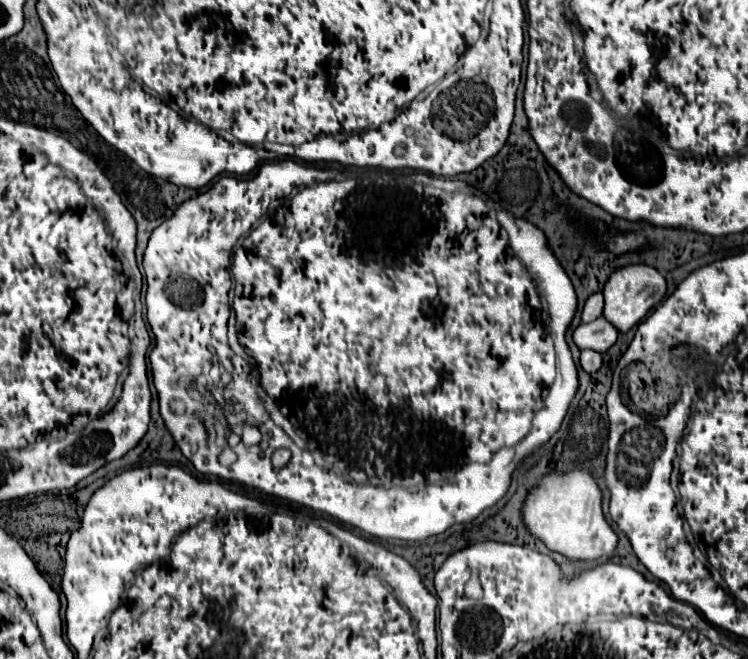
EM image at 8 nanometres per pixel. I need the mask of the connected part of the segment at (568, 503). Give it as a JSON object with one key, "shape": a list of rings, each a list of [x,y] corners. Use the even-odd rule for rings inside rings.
{"shape":[[[588,469],[554,471],[540,477],[522,505],[522,523],[532,537],[570,561],[594,561],[602,555],[612,557],[618,545],[618,535],[602,513],[602,489]]]}

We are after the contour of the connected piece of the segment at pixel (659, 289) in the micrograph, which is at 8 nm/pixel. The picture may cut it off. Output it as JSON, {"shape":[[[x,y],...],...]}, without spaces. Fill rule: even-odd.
{"shape":[[[628,265],[610,275],[604,285],[604,311],[602,317],[612,323],[620,333],[626,333],[636,323],[640,323],[654,305],[658,305],[666,295],[666,281],[664,277],[648,265]]]}

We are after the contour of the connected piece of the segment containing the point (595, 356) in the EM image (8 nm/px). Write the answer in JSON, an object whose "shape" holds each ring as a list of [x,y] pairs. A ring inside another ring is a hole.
{"shape":[[[588,349],[580,353],[580,367],[582,367],[582,371],[586,371],[588,375],[596,373],[596,371],[600,369],[600,365],[602,365],[602,355],[600,355],[600,353],[588,351]]]}

